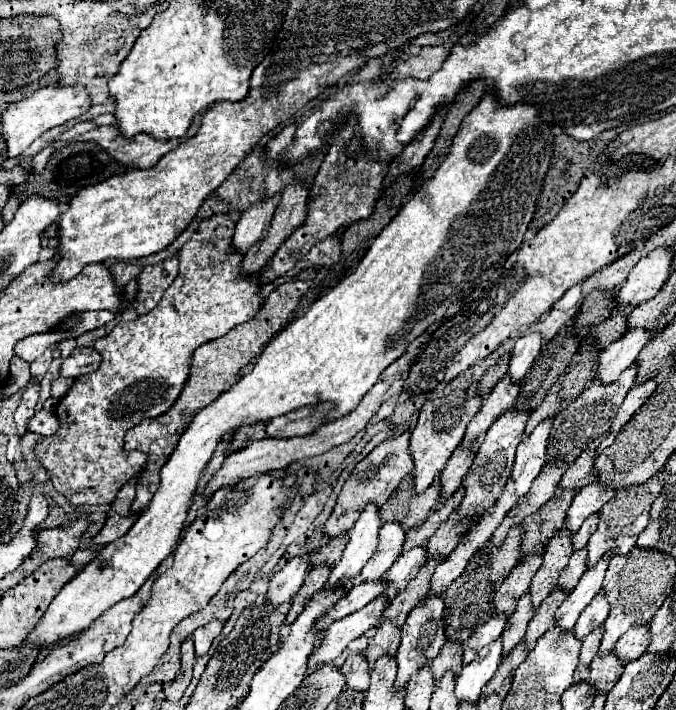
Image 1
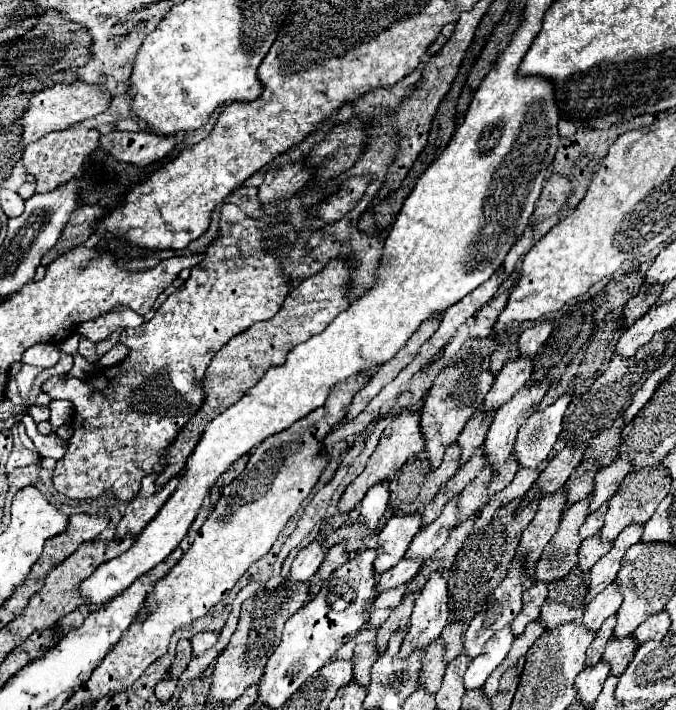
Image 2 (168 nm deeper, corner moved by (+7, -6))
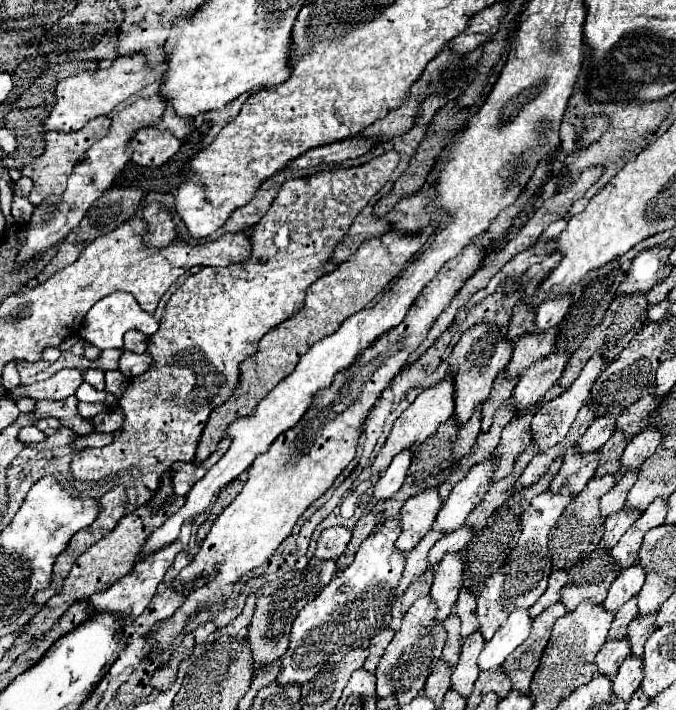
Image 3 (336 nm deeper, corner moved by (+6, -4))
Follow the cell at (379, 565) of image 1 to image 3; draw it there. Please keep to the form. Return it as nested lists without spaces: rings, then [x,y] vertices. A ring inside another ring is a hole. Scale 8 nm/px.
[[[426,488],[420,494],[406,500],[400,512],[402,534],[398,536],[396,548],[402,552],[412,550],[424,538],[424,534],[432,528],[440,506],[442,506],[442,500],[438,494],[438,488]]]

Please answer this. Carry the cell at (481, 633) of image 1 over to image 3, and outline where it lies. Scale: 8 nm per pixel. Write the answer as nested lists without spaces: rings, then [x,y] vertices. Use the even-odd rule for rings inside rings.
[[[562,486],[558,492],[544,490],[542,494],[534,496],[530,504],[524,508],[520,514],[520,524],[522,532],[518,538],[518,544],[510,552],[510,556],[504,560],[504,564],[486,580],[486,588],[476,596],[478,602],[478,620],[480,620],[480,630],[486,640],[494,636],[498,626],[514,612],[514,608],[530,608],[548,588],[548,576],[552,572],[552,556],[550,556],[550,532],[566,506],[574,502],[574,494],[570,492],[568,486]]]

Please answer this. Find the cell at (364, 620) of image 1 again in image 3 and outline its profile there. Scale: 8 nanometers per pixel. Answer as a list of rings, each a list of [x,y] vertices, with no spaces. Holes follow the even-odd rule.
[[[430,530],[430,532],[424,536],[424,540],[420,540],[420,542],[418,542],[418,546],[416,546],[416,548],[412,548],[412,550],[408,552],[406,572],[404,572],[402,580],[400,580],[398,596],[400,596],[400,594],[404,594],[404,590],[406,590],[412,582],[416,582],[416,580],[418,580],[418,576],[420,576],[424,570],[428,570],[428,568],[430,568],[428,552],[430,552],[430,548],[432,548],[440,538],[442,538],[442,532],[440,532],[440,530]]]

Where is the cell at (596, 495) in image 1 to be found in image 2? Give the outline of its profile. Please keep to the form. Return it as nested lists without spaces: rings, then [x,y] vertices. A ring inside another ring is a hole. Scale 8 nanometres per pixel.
[[[615,460],[611,466],[599,470],[593,480],[589,510],[597,510],[603,502],[607,502],[617,492],[619,484],[623,482],[623,478],[627,476],[629,470],[631,470],[629,462],[623,462],[623,460]]]

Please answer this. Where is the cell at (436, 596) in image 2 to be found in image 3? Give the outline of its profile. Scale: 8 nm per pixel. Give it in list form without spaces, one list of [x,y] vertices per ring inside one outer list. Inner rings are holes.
[[[448,552],[436,566],[436,576],[430,596],[438,602],[438,612],[436,612],[438,622],[446,620],[446,616],[452,612],[452,606],[462,588],[462,572],[464,572],[464,562],[456,552]]]

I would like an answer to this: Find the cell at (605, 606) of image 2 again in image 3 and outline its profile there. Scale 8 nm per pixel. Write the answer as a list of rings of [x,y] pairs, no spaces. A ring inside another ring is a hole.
[[[640,564],[626,568],[622,576],[618,576],[618,580],[614,580],[614,584],[610,586],[610,592],[604,600],[606,608],[610,608],[610,612],[616,612],[624,602],[628,602],[632,596],[640,592],[644,580],[646,580],[646,570]]]

